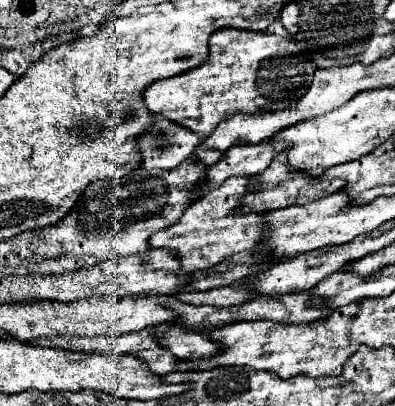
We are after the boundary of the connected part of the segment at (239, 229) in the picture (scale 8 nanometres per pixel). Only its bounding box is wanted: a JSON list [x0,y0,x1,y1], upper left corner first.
[149,176,263,274]

